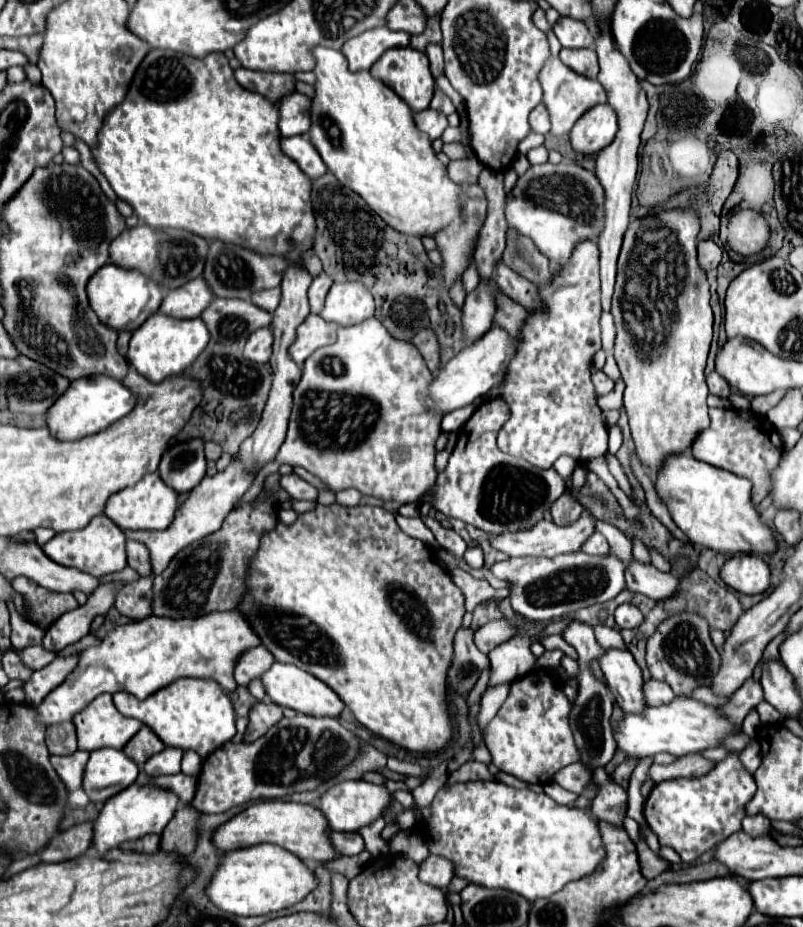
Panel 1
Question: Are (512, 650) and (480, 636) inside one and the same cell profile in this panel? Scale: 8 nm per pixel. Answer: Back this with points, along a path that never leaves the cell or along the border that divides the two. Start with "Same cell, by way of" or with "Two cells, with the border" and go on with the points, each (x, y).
Two cells, with the border (488, 655), (493, 649), (496, 649), (496, 646), (499, 646), (502, 642), (507, 642), (515, 635)

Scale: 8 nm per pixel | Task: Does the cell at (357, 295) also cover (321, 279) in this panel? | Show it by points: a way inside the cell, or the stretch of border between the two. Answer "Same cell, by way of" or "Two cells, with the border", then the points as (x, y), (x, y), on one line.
Two cells, with the border (319, 314), (322, 311), (322, 308), (324, 307), (325, 297), (327, 296), (328, 290), (330, 290), (333, 283)

